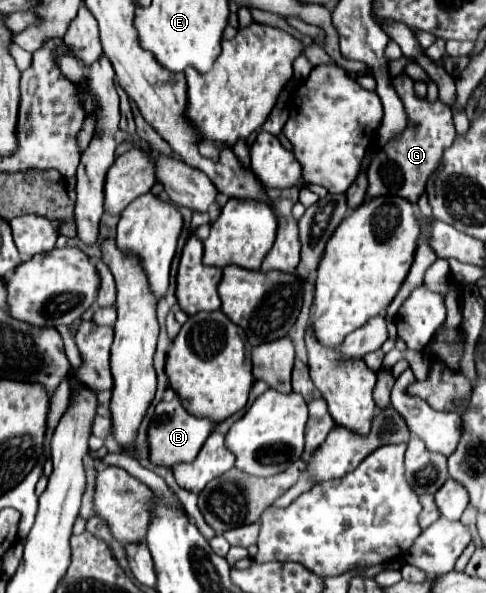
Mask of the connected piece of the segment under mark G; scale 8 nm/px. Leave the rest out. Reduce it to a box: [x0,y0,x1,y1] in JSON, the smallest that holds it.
[365,74,457,204]

